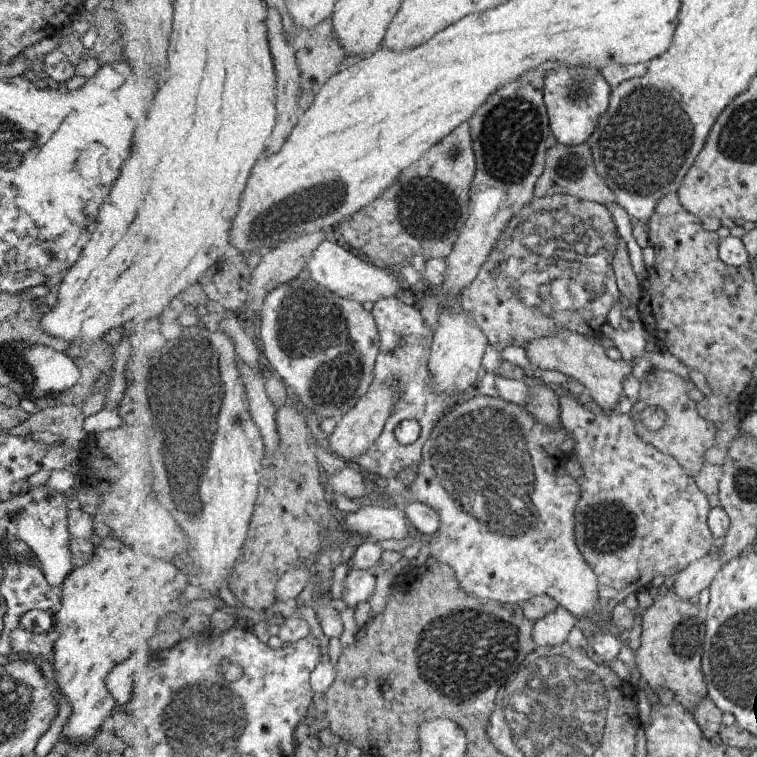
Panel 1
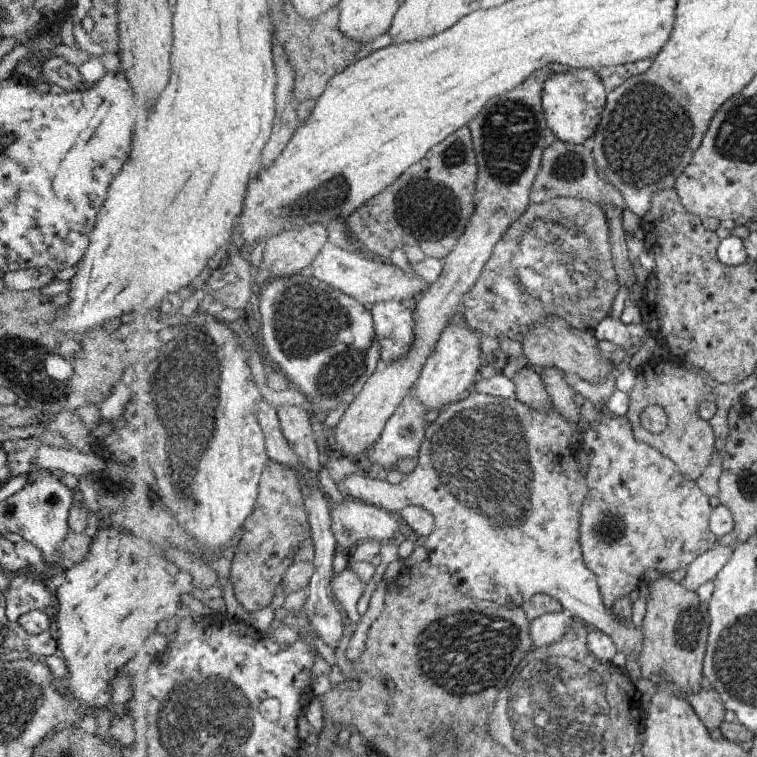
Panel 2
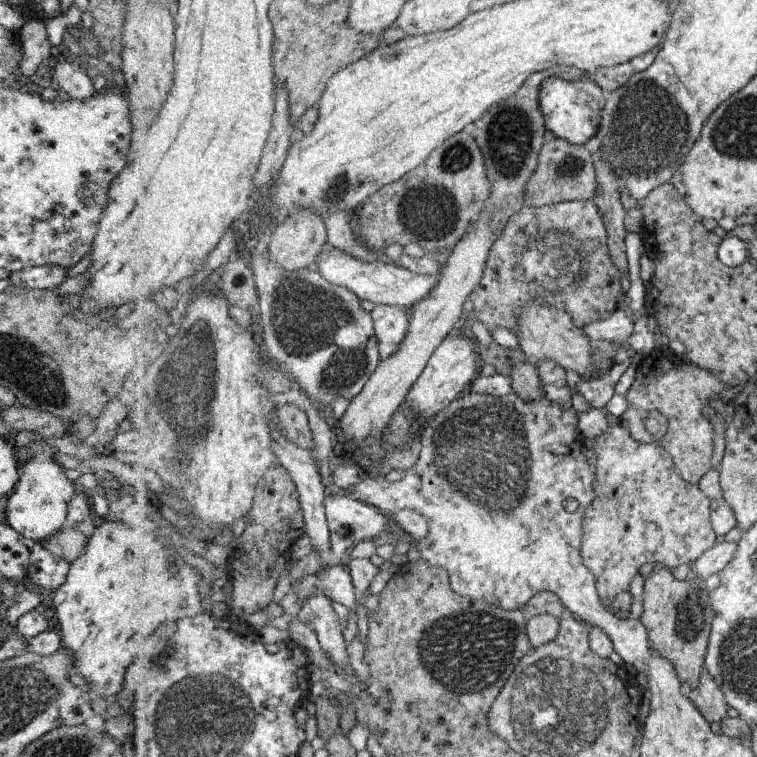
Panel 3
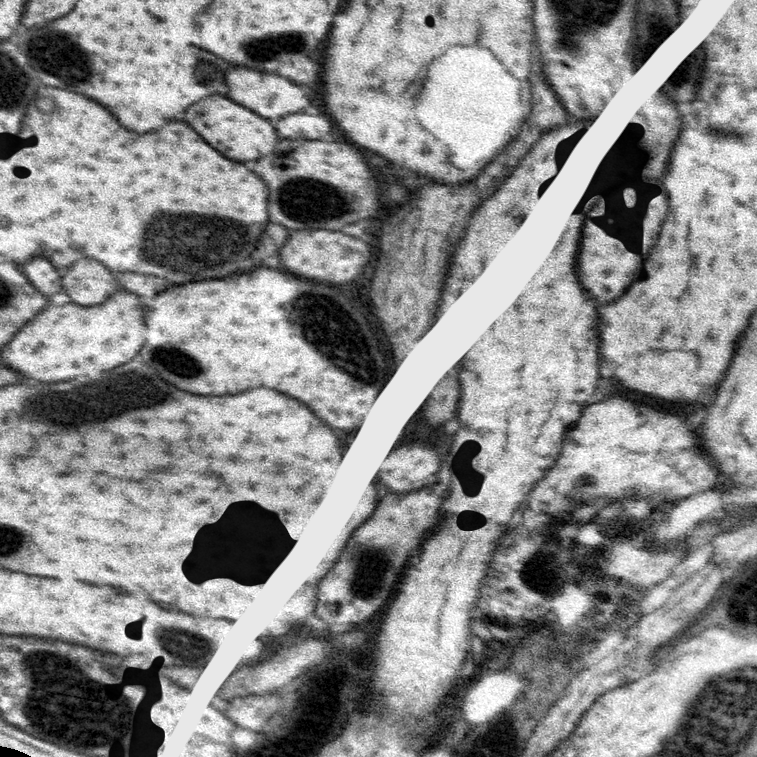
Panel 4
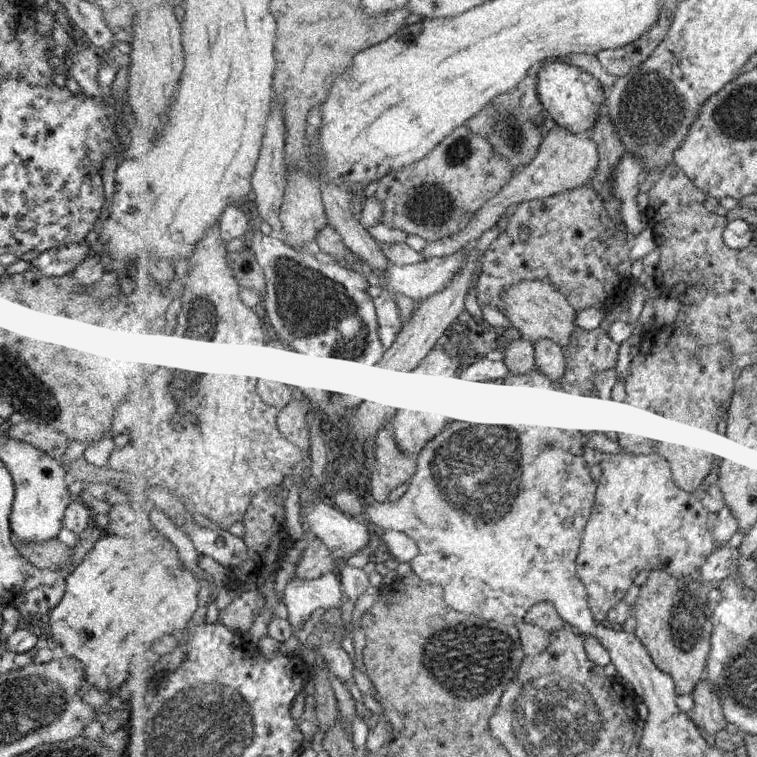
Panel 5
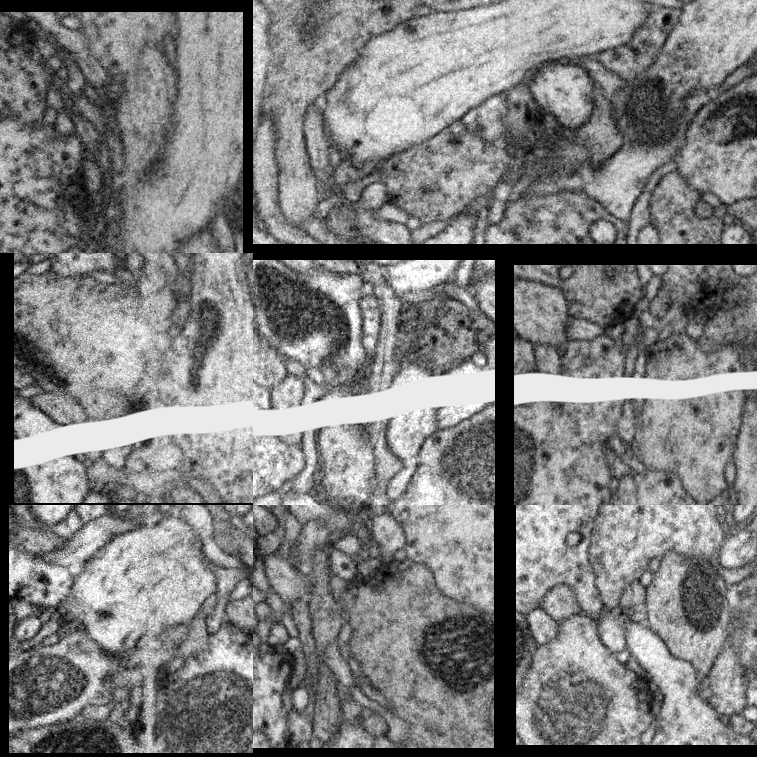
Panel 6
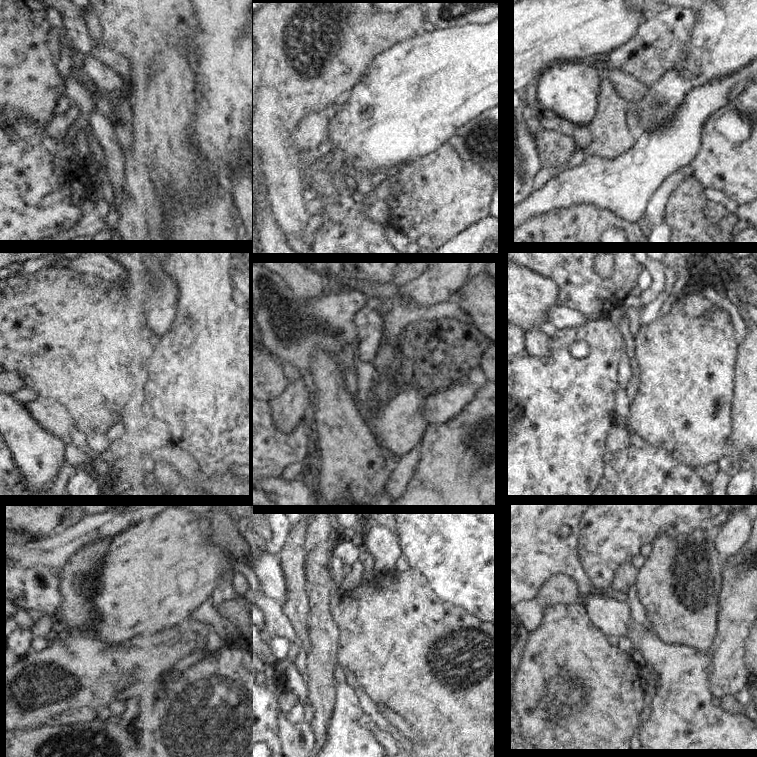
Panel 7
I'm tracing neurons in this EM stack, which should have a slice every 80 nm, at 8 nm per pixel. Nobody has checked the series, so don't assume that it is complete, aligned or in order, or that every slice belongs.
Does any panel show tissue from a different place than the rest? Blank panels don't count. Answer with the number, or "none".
4

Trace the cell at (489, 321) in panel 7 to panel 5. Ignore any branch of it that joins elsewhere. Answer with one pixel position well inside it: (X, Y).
(535, 307)

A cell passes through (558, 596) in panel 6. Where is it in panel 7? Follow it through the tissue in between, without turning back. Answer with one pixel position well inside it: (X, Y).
(561, 590)

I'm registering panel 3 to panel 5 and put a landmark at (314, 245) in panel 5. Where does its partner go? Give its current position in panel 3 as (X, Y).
(311, 257)

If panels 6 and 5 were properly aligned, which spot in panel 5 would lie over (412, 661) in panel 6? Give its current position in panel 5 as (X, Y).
(421, 668)

